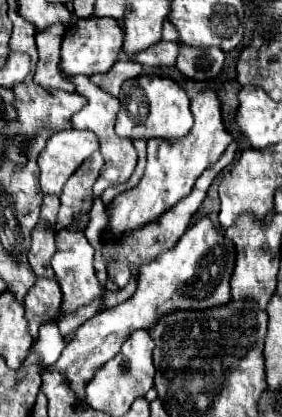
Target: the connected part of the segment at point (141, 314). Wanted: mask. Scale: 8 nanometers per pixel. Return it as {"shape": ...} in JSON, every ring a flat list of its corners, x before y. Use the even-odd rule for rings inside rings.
{"shape":[[201,217,195,225,191,225,177,245,165,253,161,253,155,261,141,265,139,287,135,295,113,307,97,313,85,325,75,331,75,337,63,349,57,371,61,371,77,397,85,399,85,385,91,381,95,371,115,357,123,345,123,341,137,329,151,329,163,313,171,313,175,309,209,309,215,305,225,305,231,301,231,275,235,269,235,245,227,239,223,231,219,231,209,217]]}

